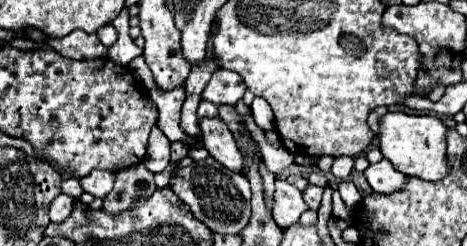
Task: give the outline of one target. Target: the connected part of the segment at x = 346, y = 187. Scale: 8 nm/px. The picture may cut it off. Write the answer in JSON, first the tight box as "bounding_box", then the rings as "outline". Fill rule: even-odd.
{"bounding_box":[338,180,360,210],"outline":[[[342,180],[340,184],[338,184],[338,192],[340,192],[340,196],[342,196],[342,200],[346,202],[346,206],[350,206],[352,210],[358,206],[358,202],[360,202],[360,192],[356,190],[356,186],[352,184],[352,182],[348,182],[348,180]]]}

